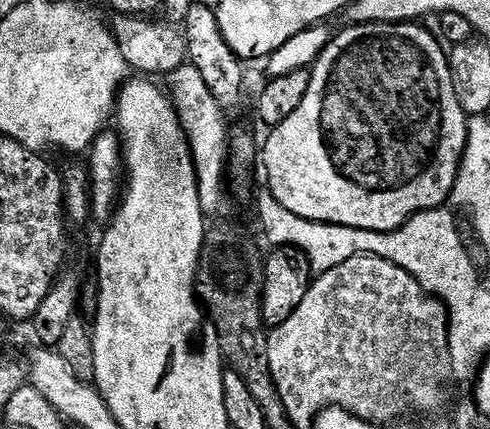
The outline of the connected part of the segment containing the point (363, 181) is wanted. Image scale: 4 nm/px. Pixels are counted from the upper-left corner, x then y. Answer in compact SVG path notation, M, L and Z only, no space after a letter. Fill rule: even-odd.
M420 22L404 23L358 23L346 26L332 36L325 48L321 50L315 66L312 68L311 89L307 89L307 97L303 97L299 109L287 117L278 127L268 132L269 140L263 143L263 167L269 174L268 194L283 209L316 223L334 223L340 227L353 227L357 231L397 231L410 217L420 211L429 211L433 207L442 207L449 199L457 180L457 170L468 144L469 120L459 101L459 93L455 89L453 71L449 67L449 55L441 48L441 43Z

